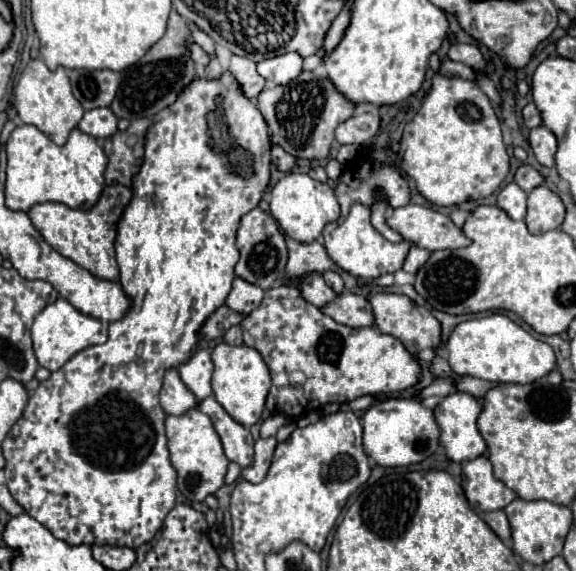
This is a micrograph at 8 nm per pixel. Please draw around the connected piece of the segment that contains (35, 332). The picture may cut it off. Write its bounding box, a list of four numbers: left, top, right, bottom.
[32,297,108,371]

